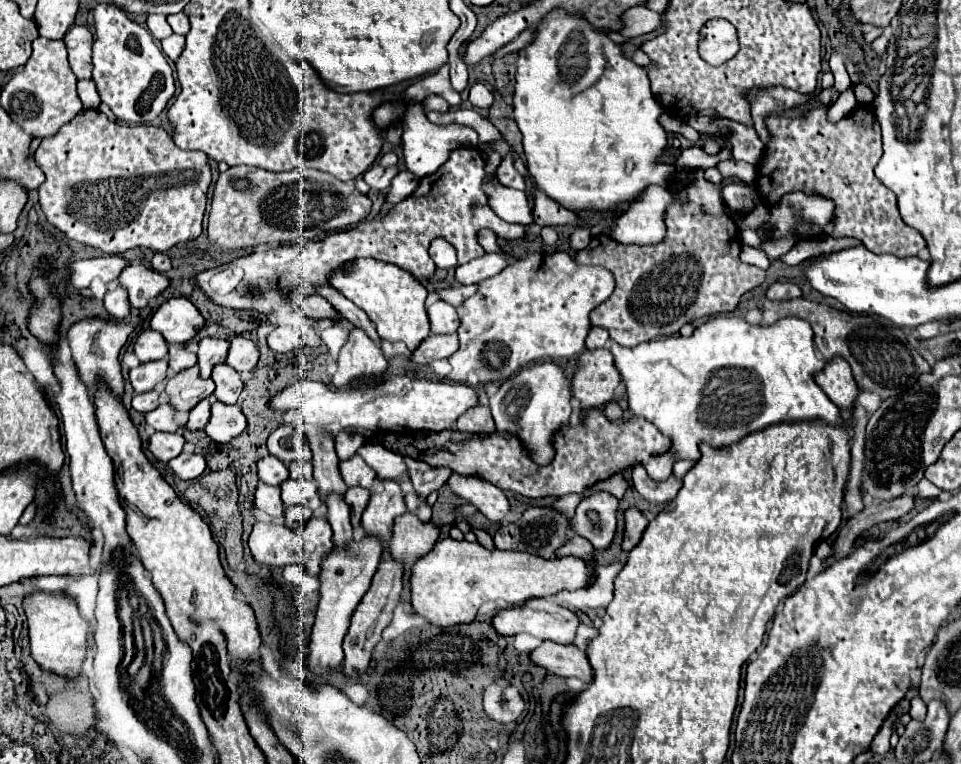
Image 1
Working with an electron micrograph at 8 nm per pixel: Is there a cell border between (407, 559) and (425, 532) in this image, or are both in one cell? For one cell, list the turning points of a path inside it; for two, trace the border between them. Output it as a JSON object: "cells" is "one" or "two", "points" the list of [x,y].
{"cells":"one","points":[[414,544]]}

